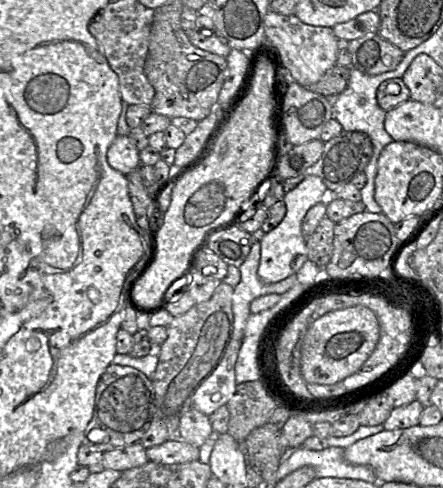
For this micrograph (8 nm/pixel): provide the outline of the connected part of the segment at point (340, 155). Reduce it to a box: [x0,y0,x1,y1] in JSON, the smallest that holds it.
[283,131,373,196]

